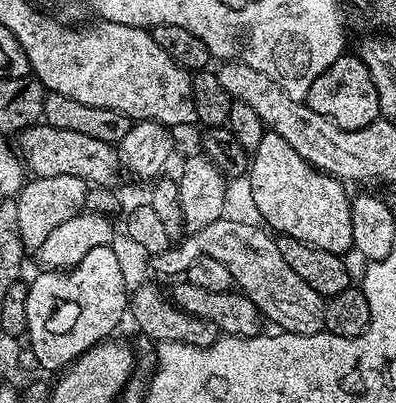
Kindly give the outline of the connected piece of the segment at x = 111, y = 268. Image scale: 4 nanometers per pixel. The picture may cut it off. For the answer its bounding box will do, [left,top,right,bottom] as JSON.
[25,245,131,371]

